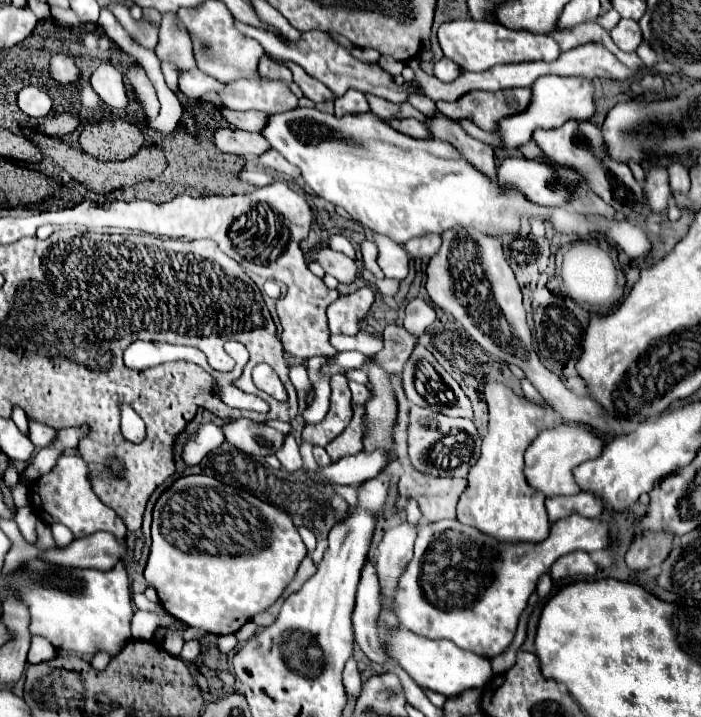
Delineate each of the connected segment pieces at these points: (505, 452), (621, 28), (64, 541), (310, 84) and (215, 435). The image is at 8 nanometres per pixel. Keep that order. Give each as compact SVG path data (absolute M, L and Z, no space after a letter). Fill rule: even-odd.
M487 383L485 385L485 399L489 405L489 431L483 439L481 447L481 457L479 461L471 467L467 475L467 489L463 491L459 505L457 505L457 521L463 525L471 525L479 529L481 533L501 541L501 543L541 543L547 533L549 533L549 523L547 523L547 511L545 511L545 497L537 493L535 489L529 489L525 475L523 475L523 453L529 447L529 443L537 437L539 433L539 421L545 417L545 409L517 397L509 387L501 383Z
M621 19L619 25L611 29L611 39L621 51L635 51L643 41L643 35L639 23L635 23L633 19Z
M51 525L53 531L53 539L59 547L65 547L73 541L73 533L69 533L69 529L65 529L65 525Z
M287 61L287 65L293 71L293 81L301 87L301 91L303 91L303 95L307 99L311 99L315 103L323 103L323 101L333 101L335 99L335 95L321 81L309 77L297 63L289 63Z
M213 423L201 425L199 431L195 431L193 435L189 435L187 443L183 445L181 459L189 467L197 465L209 451L213 451L221 443L223 443L223 437L221 437L221 429L217 425L213 425Z

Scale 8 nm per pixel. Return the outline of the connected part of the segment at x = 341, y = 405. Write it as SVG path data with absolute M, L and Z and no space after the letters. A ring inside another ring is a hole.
M333 375L331 377L331 407L323 421L315 425L303 427L301 441L327 447L329 441L333 441L351 421L351 391L347 385L345 375Z

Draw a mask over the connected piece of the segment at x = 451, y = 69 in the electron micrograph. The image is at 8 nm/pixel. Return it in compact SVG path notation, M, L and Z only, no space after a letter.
M447 57L439 59L433 67L433 73L439 81L453 81L457 77L457 73L461 73L461 69L457 69L457 65L453 65L453 61L449 61Z

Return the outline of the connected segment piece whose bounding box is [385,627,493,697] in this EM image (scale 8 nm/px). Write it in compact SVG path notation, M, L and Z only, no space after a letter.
M399 627L393 629L385 639L385 647L389 649L391 657L395 657L399 661L399 665L409 673L409 677L419 687L431 689L445 697L457 697L471 687L483 687L485 681L489 681L493 675L489 659L477 657L475 653L469 653L469 651L457 647L453 641L429 639L429 637L417 635L409 629L399 629Z

